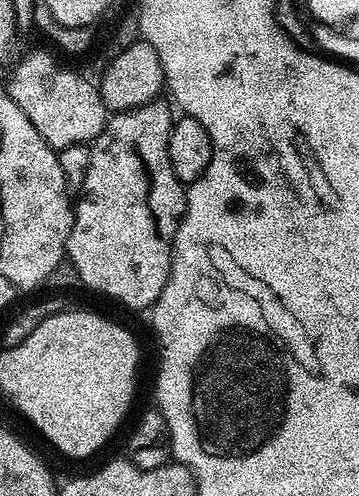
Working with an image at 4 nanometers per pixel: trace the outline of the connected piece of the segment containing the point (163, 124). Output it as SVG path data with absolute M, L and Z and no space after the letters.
M161 102L145 103L106 118L104 129L89 147L91 165L87 165L87 177L79 188L81 196L75 199L73 224L65 246L66 256L78 271L80 282L109 299L118 299L125 307L152 308L159 293L163 293L169 263L173 260L173 238L185 213L186 188L175 177L167 153L175 115L169 112L168 102Z

